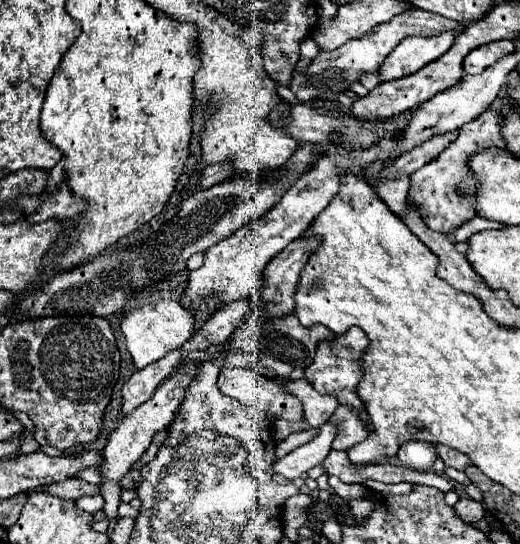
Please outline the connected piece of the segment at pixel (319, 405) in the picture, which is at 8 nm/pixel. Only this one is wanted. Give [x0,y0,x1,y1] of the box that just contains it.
[286,379,338,427]

